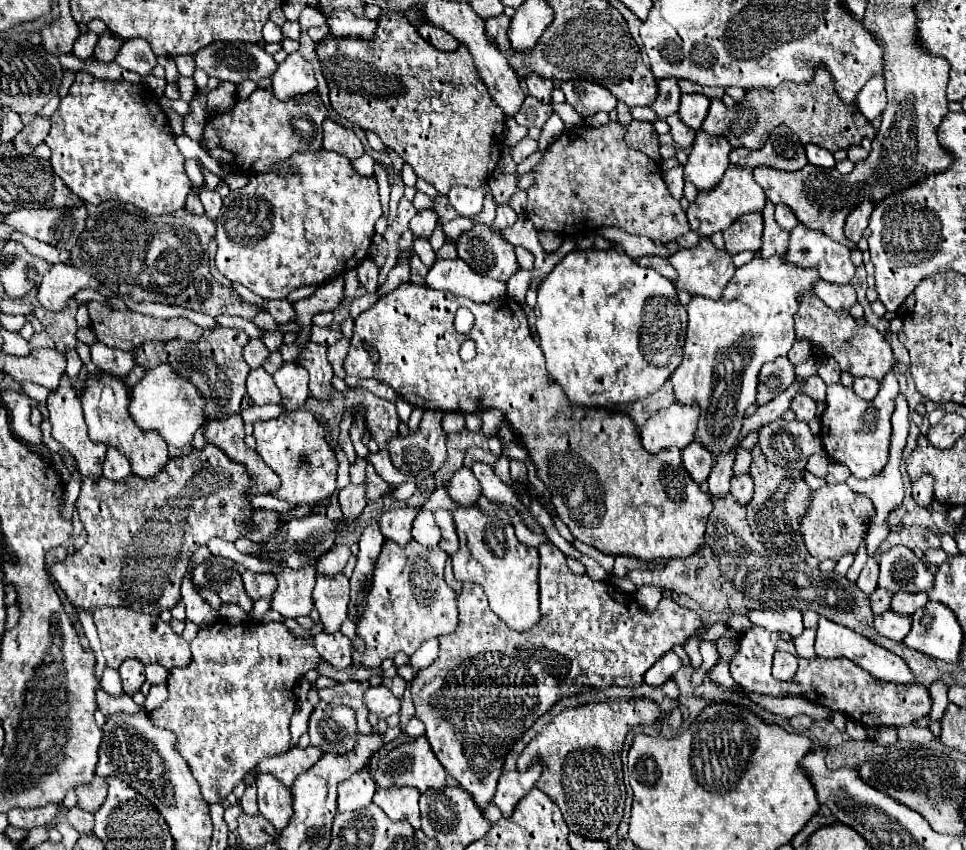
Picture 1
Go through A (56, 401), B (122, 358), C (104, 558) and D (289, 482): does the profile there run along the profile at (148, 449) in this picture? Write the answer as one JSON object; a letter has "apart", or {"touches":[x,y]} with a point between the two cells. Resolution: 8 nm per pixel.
{"A":{"touches":[86,426]},"B":{"touches":[110,375]},"C":{"touches":[151,477]},"D":"apart"}

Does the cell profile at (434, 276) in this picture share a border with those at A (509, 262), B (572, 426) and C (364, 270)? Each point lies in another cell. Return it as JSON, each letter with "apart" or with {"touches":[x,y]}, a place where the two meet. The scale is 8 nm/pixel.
{"A":{"touches":[480,274]},"B":{"touches":[462,296]},"C":"apart"}

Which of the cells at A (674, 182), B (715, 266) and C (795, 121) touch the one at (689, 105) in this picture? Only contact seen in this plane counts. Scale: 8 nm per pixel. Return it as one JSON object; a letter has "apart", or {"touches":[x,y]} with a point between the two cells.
{"A":"apart","B":"apart","C":{"touches":[705,115]}}

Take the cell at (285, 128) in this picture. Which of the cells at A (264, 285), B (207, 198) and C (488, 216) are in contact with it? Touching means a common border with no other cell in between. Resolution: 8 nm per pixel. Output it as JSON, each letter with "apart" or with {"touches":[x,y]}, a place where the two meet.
{"A":{"touches":[285,161]},"B":"apart","C":"apart"}

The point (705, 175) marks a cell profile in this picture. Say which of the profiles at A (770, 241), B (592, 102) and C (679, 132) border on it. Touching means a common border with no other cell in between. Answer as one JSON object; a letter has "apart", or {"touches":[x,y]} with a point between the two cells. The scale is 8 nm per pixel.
{"A":"apart","B":"apart","C":{"touches":[694,140]}}

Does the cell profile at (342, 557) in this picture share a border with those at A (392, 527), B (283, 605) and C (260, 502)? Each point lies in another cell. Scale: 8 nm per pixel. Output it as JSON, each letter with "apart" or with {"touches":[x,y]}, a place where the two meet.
{"A":"apart","B":{"touches":[314,570]},"C":"apart"}

